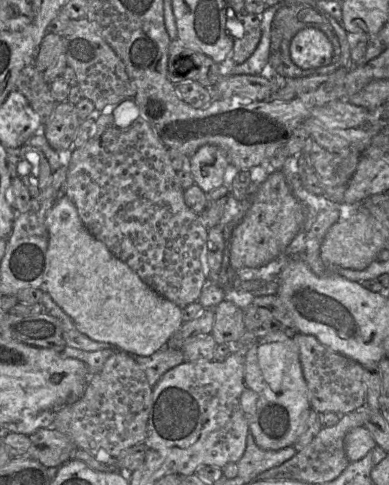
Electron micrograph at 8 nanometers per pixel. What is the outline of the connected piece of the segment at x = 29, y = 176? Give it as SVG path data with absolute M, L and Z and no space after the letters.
M26 143L19 148L17 174L35 198L50 184L53 171L43 152Z

